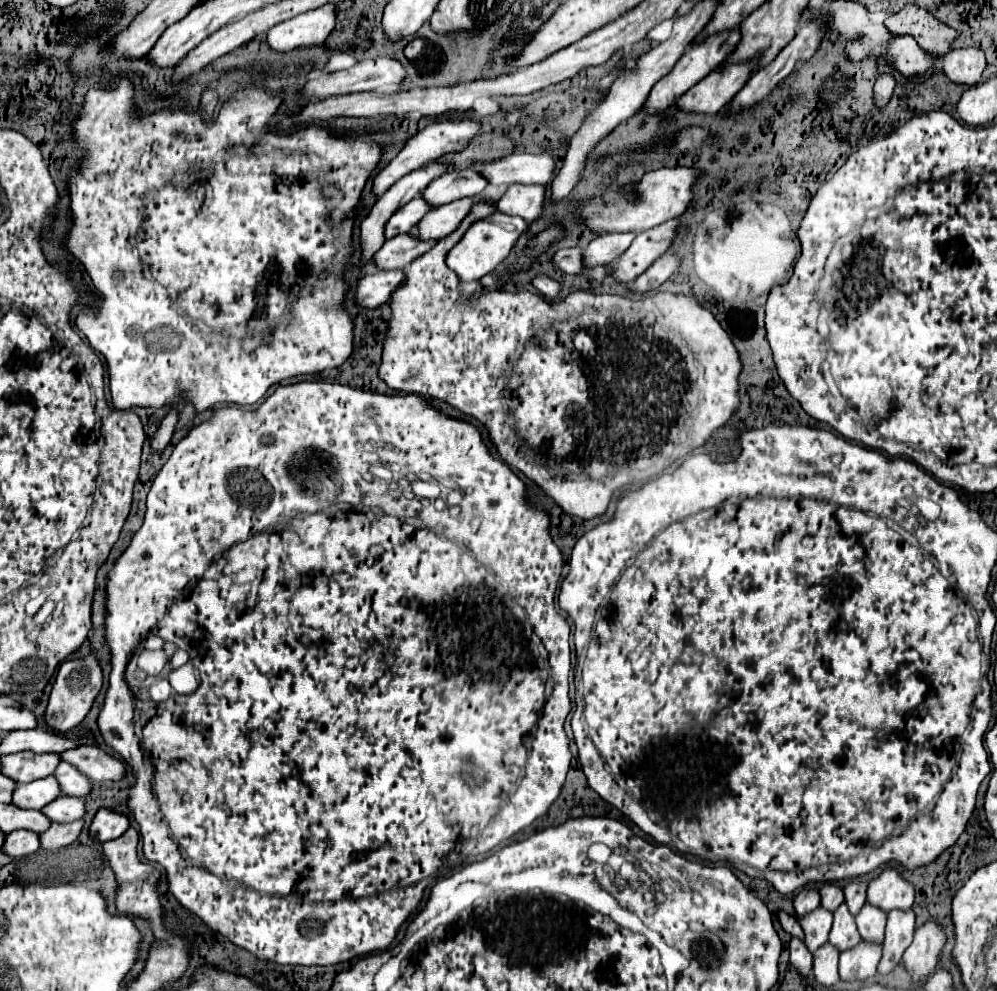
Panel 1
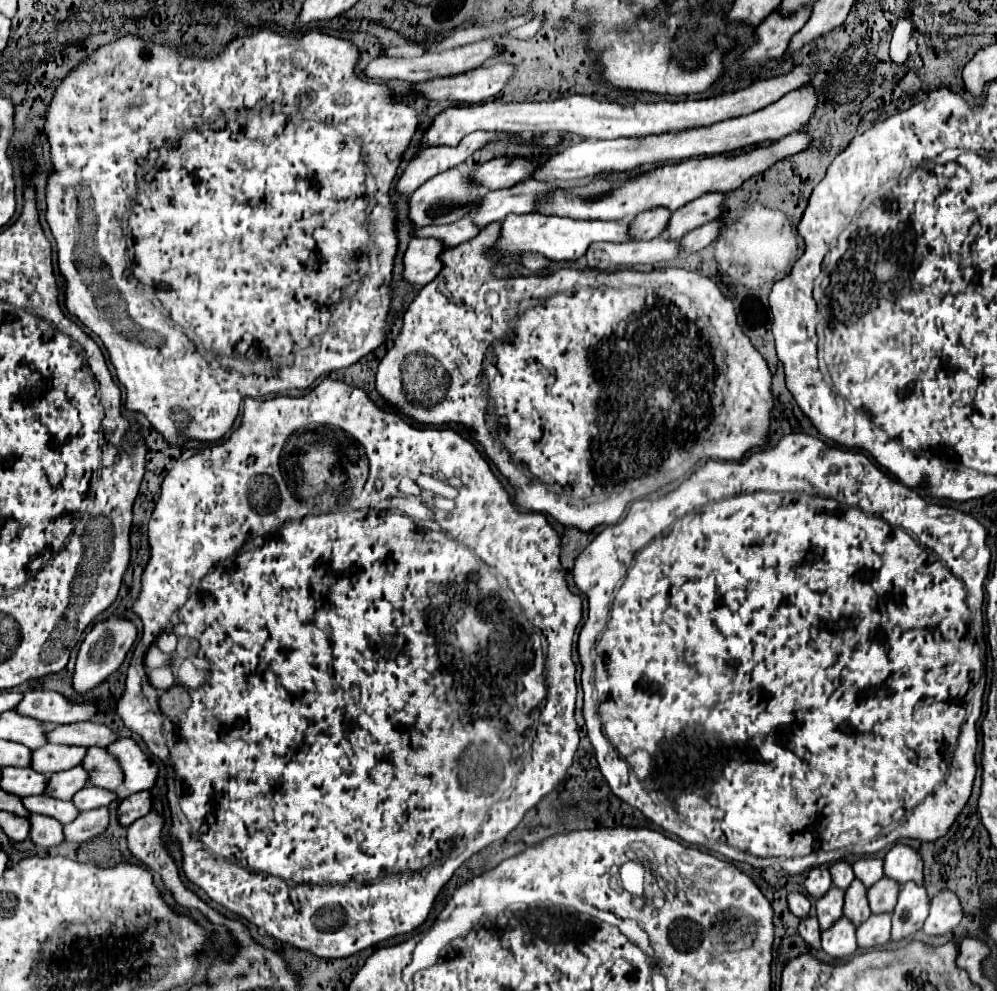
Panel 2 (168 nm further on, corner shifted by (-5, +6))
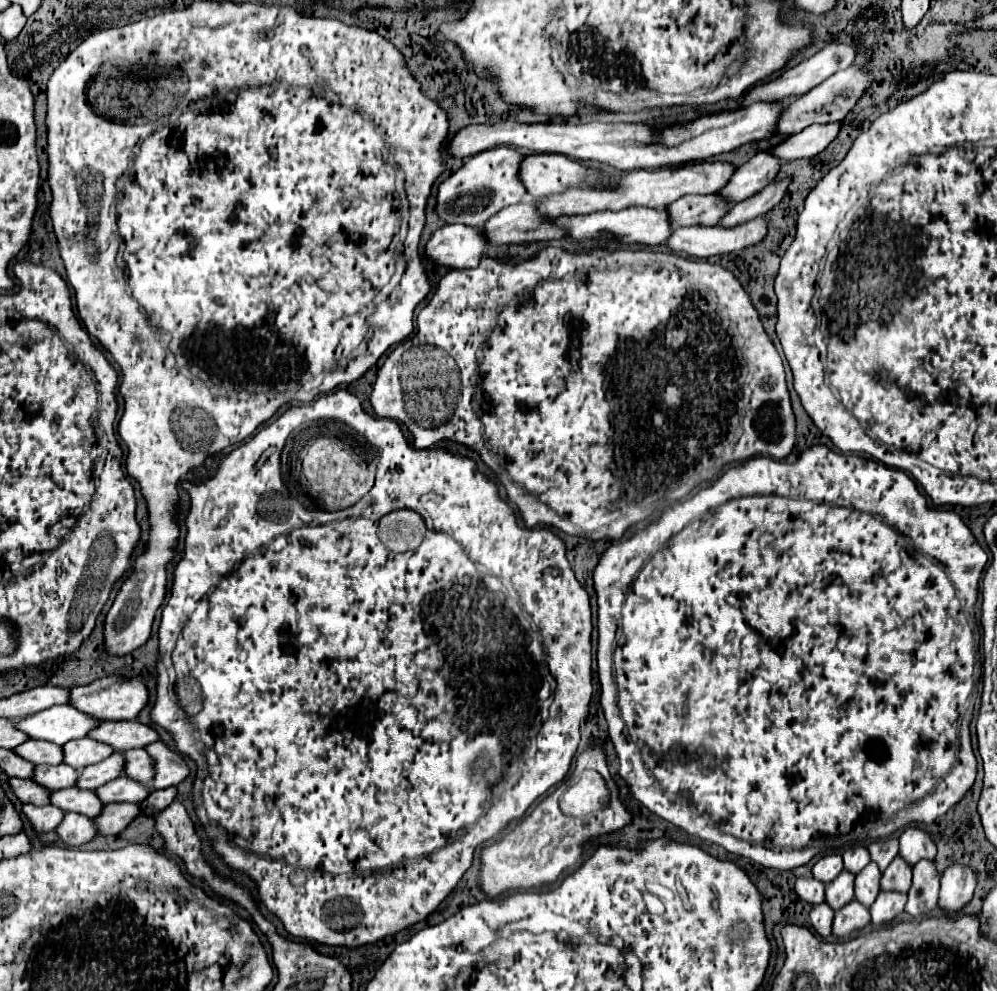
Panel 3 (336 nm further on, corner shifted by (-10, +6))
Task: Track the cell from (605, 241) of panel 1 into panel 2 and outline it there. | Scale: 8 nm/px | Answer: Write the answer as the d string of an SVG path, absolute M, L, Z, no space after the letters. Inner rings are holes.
M654 208L652 212L642 212L630 222L630 240L652 240L666 228L670 212L666 208Z

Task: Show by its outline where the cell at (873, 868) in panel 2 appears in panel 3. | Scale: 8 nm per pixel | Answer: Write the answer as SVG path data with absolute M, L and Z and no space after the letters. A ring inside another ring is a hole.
M897 838L875 840L875 842L869 844L869 852L871 852L871 860L877 862L881 870L885 870L891 864L891 860L897 856L897 852L899 852Z

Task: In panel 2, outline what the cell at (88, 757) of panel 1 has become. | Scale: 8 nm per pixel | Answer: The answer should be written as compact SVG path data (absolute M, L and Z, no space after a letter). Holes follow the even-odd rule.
M118 738L110 746L106 746L116 760L120 760L120 768L124 768L124 784L130 792L150 790L154 786L158 766L140 750L140 746L132 738Z

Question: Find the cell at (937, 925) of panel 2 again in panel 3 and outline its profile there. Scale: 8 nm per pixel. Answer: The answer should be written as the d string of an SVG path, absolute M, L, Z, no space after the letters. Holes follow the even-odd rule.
M951 864L941 876L941 892L939 906L945 912L961 910L975 892L977 876L973 868L965 868L963 864Z

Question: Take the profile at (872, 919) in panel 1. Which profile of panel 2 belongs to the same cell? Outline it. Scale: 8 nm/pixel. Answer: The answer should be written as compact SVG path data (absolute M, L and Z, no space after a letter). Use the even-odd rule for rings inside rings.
M882 878L868 890L868 904L872 914L892 914L898 898L898 884L894 880Z

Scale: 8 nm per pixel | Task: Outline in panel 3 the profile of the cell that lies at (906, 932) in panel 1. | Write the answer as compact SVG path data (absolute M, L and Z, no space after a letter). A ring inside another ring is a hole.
M919 860L913 866L913 884L905 912L909 916L925 916L937 906L939 898L939 872L935 860Z

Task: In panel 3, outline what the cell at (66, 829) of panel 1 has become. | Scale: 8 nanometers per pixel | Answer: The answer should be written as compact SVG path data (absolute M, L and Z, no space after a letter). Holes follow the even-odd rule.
M117 802L117 804L107 804L105 810L103 810L103 814L99 818L95 818L95 822L97 822L99 834L119 834L139 814L141 814L139 804Z

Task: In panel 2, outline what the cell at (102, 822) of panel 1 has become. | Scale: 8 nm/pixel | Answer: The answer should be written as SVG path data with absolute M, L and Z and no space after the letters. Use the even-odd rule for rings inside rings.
M136 792L118 804L118 820L122 826L130 826L134 820L150 812L150 792Z

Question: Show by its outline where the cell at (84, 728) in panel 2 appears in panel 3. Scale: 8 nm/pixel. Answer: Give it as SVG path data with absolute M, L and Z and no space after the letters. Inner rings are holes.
M137 720L101 722L99 728L89 732L89 738L95 738L99 742L113 746L117 752L125 752L125 750L133 750L133 748L145 748L147 744L157 742L159 732L153 726L141 724Z

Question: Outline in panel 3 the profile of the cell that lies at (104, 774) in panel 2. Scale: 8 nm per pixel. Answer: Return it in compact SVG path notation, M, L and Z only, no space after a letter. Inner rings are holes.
M135 748L135 750L127 750L125 752L125 776L139 780L143 784L147 784L149 780L153 780L153 758L145 752L145 748Z

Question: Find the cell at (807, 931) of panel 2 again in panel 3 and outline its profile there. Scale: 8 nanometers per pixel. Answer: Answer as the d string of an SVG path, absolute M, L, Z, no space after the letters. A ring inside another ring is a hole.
M821 902L815 904L809 918L811 918L811 926L815 928L815 932L823 938L827 938L831 934L831 924L833 924L833 908L829 908L829 904Z

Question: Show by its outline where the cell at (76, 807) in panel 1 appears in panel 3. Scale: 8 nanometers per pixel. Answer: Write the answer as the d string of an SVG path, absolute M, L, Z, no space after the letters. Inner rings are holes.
M119 776L117 780L103 784L95 792L105 804L111 804L111 802L135 802L135 804L139 804L141 800L145 800L145 796L149 796L151 788L137 782L137 780L131 780L129 776Z

